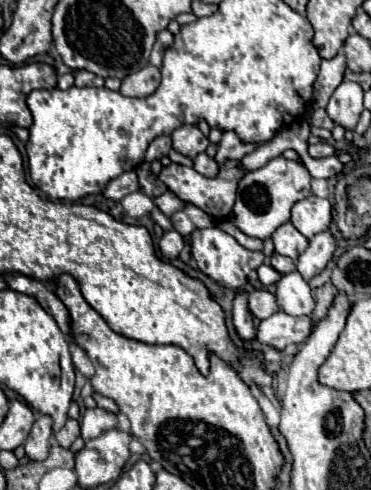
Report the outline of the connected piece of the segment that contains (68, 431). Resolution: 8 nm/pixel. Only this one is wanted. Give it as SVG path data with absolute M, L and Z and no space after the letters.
M70 418L70 420L64 424L64 428L56 434L56 440L58 440L60 446L70 448L70 444L72 444L78 436L80 436L80 424L78 424L78 420L72 420L72 418Z

